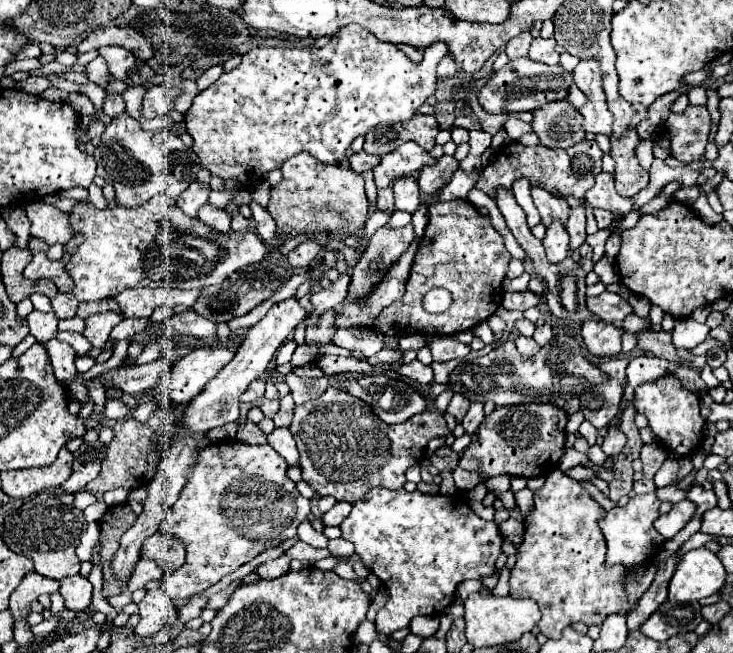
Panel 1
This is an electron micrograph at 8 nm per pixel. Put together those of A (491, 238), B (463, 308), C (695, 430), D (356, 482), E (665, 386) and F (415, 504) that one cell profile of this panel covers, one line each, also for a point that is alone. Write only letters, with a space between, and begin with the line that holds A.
A B
C E
D
F

